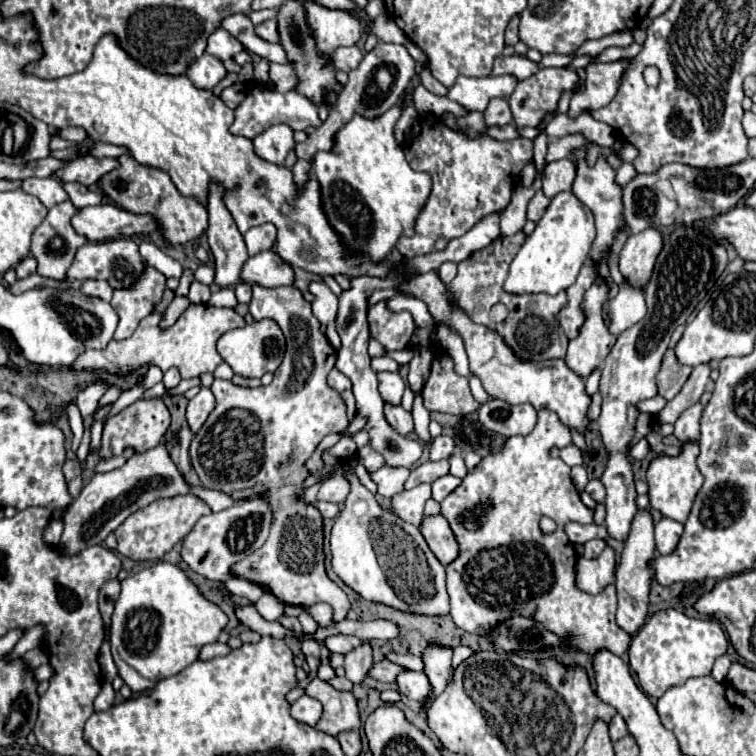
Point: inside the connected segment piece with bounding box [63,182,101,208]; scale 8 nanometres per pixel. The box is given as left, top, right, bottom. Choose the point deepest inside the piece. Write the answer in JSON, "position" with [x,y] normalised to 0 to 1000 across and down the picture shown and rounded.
{"position":[106,259]}

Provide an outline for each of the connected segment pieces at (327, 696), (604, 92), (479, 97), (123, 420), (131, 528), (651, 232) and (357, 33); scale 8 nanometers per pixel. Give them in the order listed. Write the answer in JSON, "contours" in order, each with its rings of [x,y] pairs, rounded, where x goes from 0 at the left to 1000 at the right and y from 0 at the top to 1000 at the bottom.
{"contours":[[[[417,897],[406,910],[403,918],[422,926],[427,931],[427,947],[419,955],[419,966],[446,974],[459,966],[475,966],[475,937],[470,921],[464,915],[448,915],[438,910],[438,905]]],[[[816,79],[806,85],[784,82],[776,87],[776,106],[774,116],[755,130],[753,153],[766,153],[771,146],[790,146],[803,140],[819,116],[821,98],[829,90],[829,79]]],[[[607,101],[594,116],[591,130],[610,138],[615,146],[639,148],[649,130],[673,130],[681,119],[684,106],[679,101],[644,101],[644,103],[620,103]]],[[[181,529],[155,550],[149,550],[136,569],[136,585],[134,585],[134,606],[149,606],[163,601],[165,593],[176,593],[179,601],[200,595],[210,587],[216,574],[224,566],[224,542],[218,540],[216,529]]],[[[229,656],[200,664],[194,672],[187,672],[176,677],[155,701],[155,730],[179,741],[179,743],[205,743],[213,741],[242,709],[253,704],[253,698],[261,693],[261,688],[271,680],[276,680],[279,672],[269,667],[261,656]]],[[[866,302],[835,310],[819,339],[819,360],[837,381],[851,381],[861,368],[866,344],[877,328],[877,312]]],[[[401,3],[406,16],[406,34],[417,48],[419,66],[440,71],[448,61],[467,61],[478,50],[478,29],[470,19],[454,13],[435,13],[417,3]]]]}

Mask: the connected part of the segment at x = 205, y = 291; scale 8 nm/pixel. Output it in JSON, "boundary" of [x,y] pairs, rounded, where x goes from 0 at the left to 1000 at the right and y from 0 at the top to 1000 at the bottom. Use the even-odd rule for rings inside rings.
{"boundary":[[[255,373],[253,384],[250,384],[250,397],[258,402],[274,402],[279,394],[279,384],[276,378],[266,376],[266,373]]]}

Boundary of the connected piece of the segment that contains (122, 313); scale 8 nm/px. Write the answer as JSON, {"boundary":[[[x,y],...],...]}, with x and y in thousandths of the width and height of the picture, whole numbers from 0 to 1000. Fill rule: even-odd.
{"boundary":[[[194,352],[194,357],[187,362],[184,378],[152,384],[147,405],[157,415],[157,429],[149,450],[163,450],[173,444],[184,431],[184,426],[202,413],[205,397],[213,397],[216,384],[218,384],[218,365],[200,352]]]}

